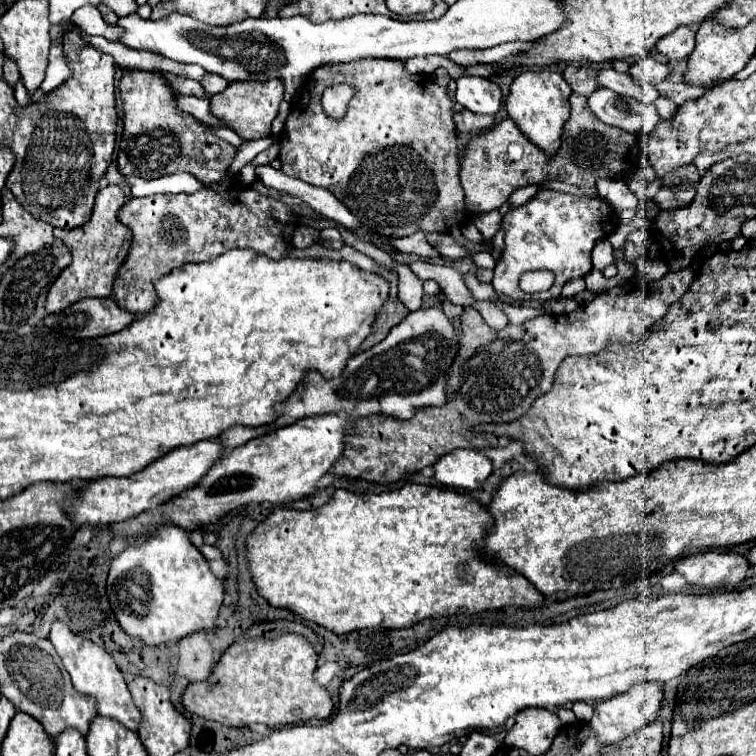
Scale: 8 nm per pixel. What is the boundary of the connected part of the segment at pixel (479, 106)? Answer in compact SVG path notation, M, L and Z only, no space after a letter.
M457 78L457 102L475 114L495 114L501 108L501 96L501 88L487 78Z

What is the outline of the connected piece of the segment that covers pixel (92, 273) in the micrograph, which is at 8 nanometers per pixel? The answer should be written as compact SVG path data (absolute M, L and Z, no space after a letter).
M105 186L97 192L93 216L85 226L73 228L73 230L61 230L55 228L53 234L67 244L71 250L73 262L57 276L53 286L49 288L45 310L49 314L61 312L67 306L83 300L83 298L105 298L113 292L113 280L117 274L117 268L127 258L127 250L131 244L131 232L127 226L123 226L117 220L117 210L125 204L125 196L119 186Z

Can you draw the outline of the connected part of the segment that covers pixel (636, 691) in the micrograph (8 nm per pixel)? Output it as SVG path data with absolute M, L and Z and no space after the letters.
M639 682L625 694L617 694L609 700L603 700L595 706L595 714L589 720L589 724L595 728L601 744L615 744L623 740L629 734L635 734L639 728L643 728L647 722L651 722L663 702L663 682Z

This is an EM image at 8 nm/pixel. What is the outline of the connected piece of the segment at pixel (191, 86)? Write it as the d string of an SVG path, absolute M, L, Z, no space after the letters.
M157 72L161 76L165 76L167 82L171 82L173 90L177 94L193 94L193 96L203 96L205 98L205 92L201 88L201 84L193 78L185 78L185 76L177 76L177 74L169 74L169 72Z

